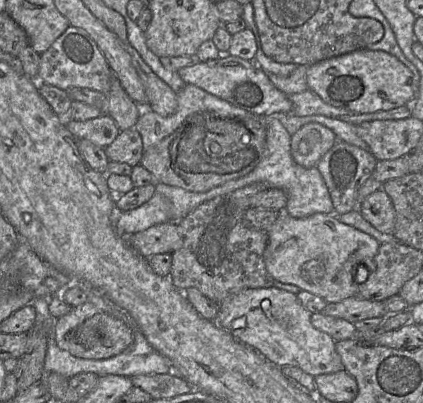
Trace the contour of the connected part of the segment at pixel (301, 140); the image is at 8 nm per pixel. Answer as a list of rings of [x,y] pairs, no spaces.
[[[307,123],[291,137],[292,157],[300,166],[315,167],[337,140],[337,135],[328,127]]]

